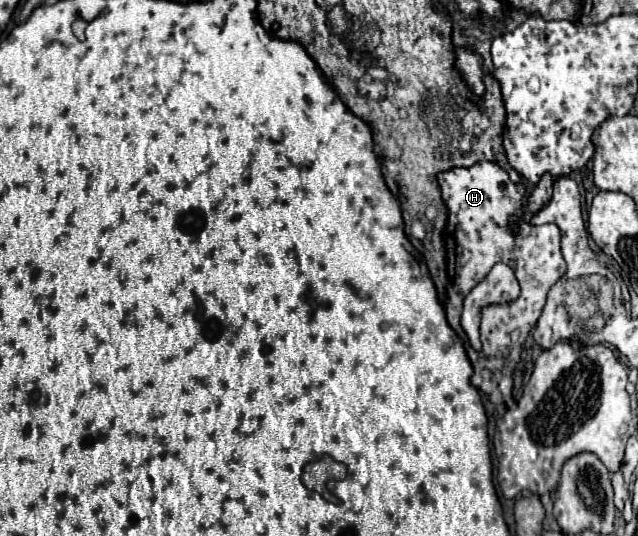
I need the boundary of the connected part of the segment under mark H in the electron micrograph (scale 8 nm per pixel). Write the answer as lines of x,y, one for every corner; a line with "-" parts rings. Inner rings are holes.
482,161
472,167
456,167
444,173
438,173
438,183
442,189
442,199
448,209
448,221
442,231
444,247
446,247
446,263
448,263
448,287
446,287
446,317
450,327
458,333
458,337
468,343
464,329
460,327
462,301
480,281
488,275
488,271
498,263
508,263
518,277
520,297
510,303
494,303
482,309
480,321
480,341
482,349
472,351
466,345
470,355
474,375
472,385
488,395
492,403
504,403
504,395
500,391
500,381
510,375
512,367
520,361
522,345
536,325
542,307
546,303
548,289
566,273
566,261
560,253
560,229
554,223
548,225
530,225
524,221
524,185
512,183
508,173
492,161
-
512,225
518,225
518,231
512,231

